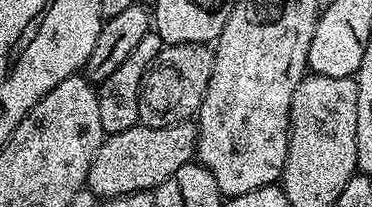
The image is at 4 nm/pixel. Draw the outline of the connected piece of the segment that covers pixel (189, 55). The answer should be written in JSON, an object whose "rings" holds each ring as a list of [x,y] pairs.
{"rings":[[[179,43],[162,47],[143,75],[139,91],[140,124],[147,127],[171,127],[180,121],[190,120],[207,95],[211,71],[215,67],[213,55],[214,50],[208,44]]]}

